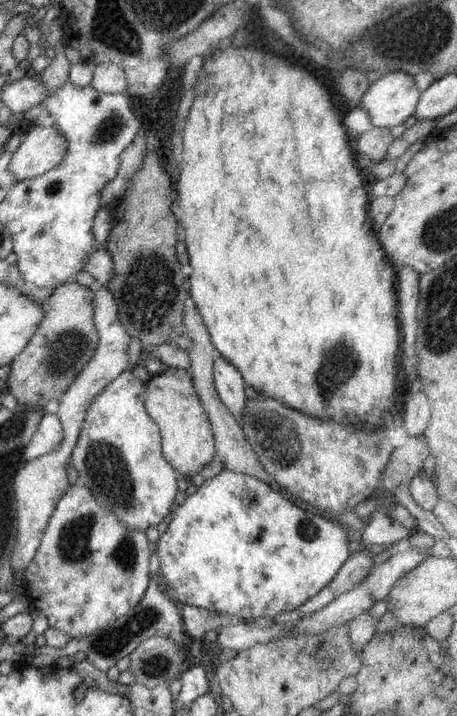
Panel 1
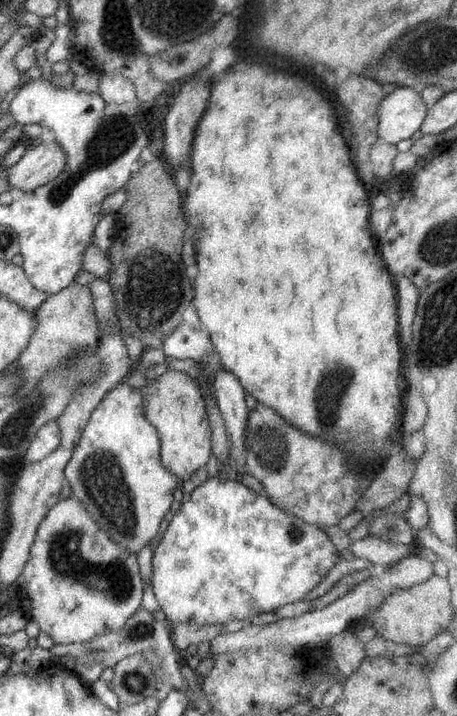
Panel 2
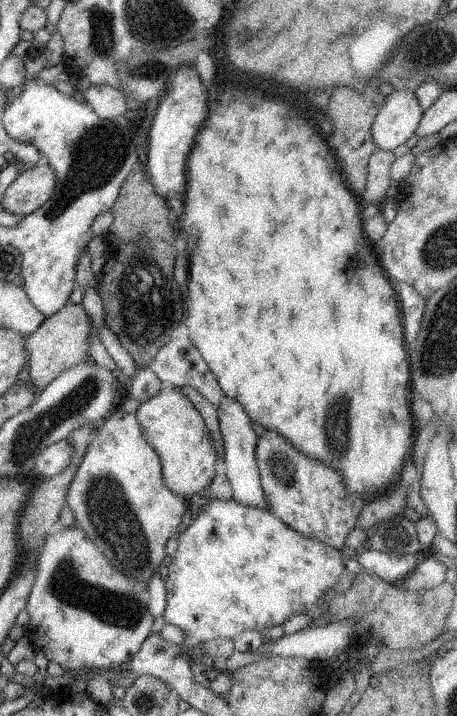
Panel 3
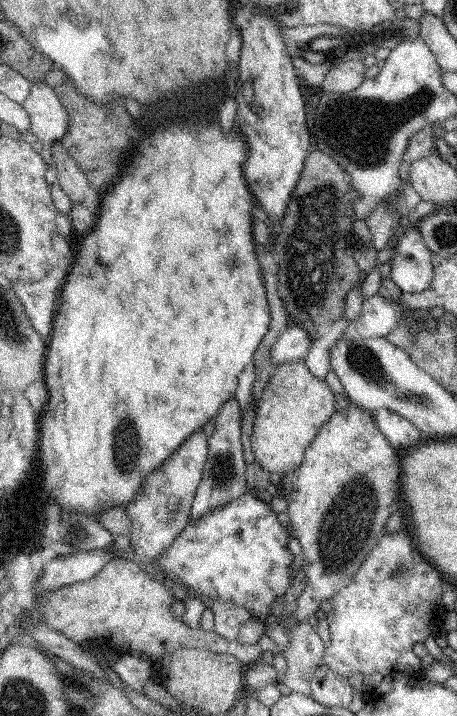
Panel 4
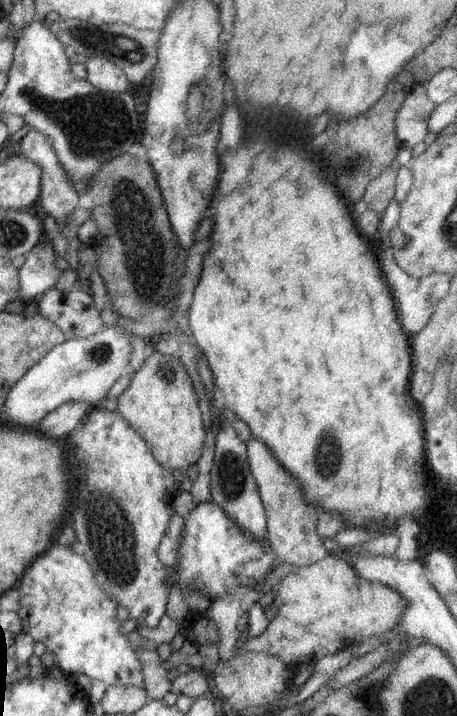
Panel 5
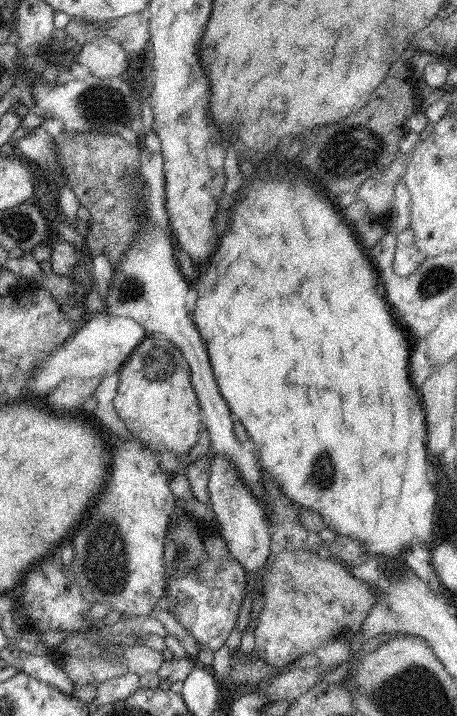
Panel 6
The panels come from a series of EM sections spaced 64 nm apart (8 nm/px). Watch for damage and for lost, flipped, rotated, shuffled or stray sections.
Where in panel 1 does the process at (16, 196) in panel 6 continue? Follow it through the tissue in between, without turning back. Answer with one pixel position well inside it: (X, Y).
(41, 151)

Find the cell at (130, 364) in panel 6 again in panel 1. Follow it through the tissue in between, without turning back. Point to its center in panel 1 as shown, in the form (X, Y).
(188, 442)

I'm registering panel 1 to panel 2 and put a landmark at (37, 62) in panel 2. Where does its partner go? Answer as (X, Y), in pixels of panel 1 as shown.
(32, 48)

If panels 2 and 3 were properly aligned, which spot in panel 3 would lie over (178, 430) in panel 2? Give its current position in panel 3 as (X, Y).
(181, 453)

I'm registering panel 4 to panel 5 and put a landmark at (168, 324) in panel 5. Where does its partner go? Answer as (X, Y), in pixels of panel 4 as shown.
(288, 324)

